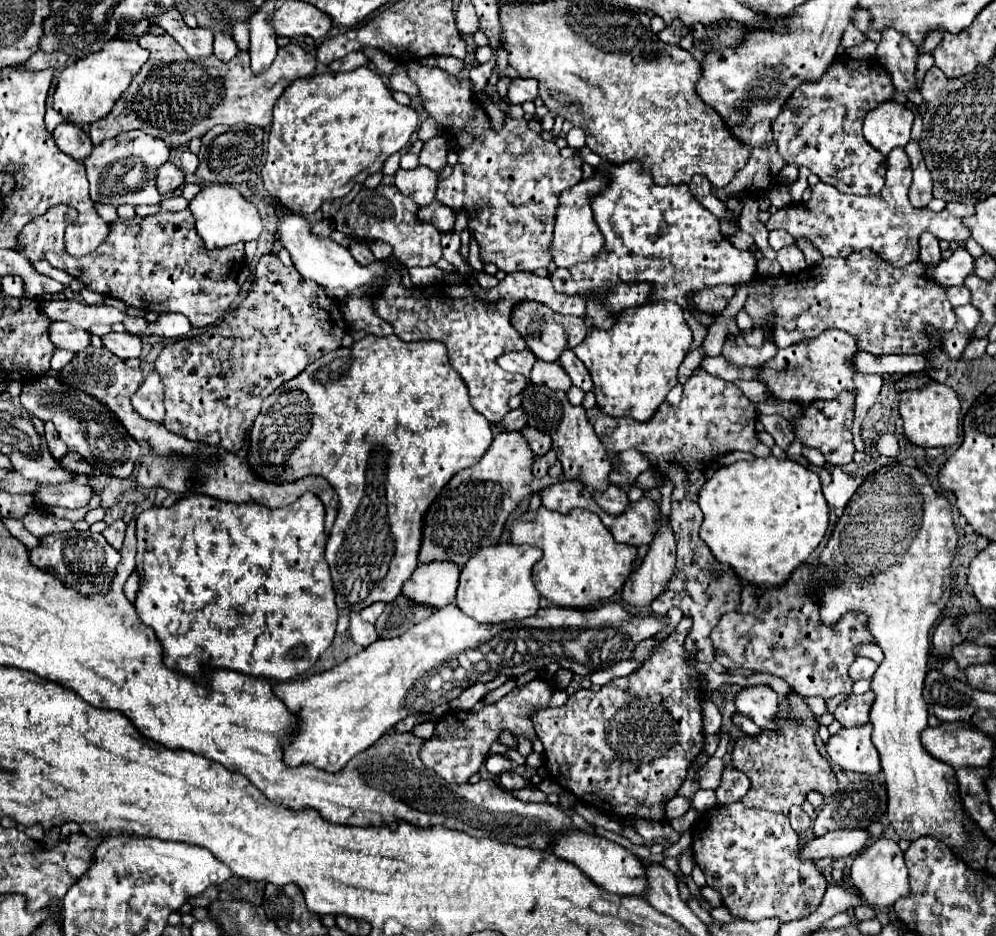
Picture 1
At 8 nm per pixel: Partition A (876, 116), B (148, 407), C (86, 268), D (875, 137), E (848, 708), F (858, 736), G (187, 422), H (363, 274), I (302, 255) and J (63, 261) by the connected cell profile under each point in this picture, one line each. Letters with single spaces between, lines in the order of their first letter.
A D
B
C J
E
F
G
H I

